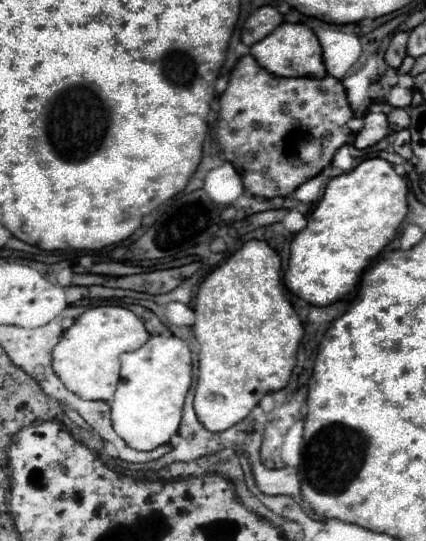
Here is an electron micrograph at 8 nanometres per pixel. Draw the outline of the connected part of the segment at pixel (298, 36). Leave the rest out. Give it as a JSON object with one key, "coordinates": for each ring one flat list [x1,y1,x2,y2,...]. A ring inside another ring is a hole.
{"coordinates":[[282,23,260,43,252,45,250,55,258,61,262,69,276,77,326,77,326,69,322,63,322,47,314,31,302,23]]}

